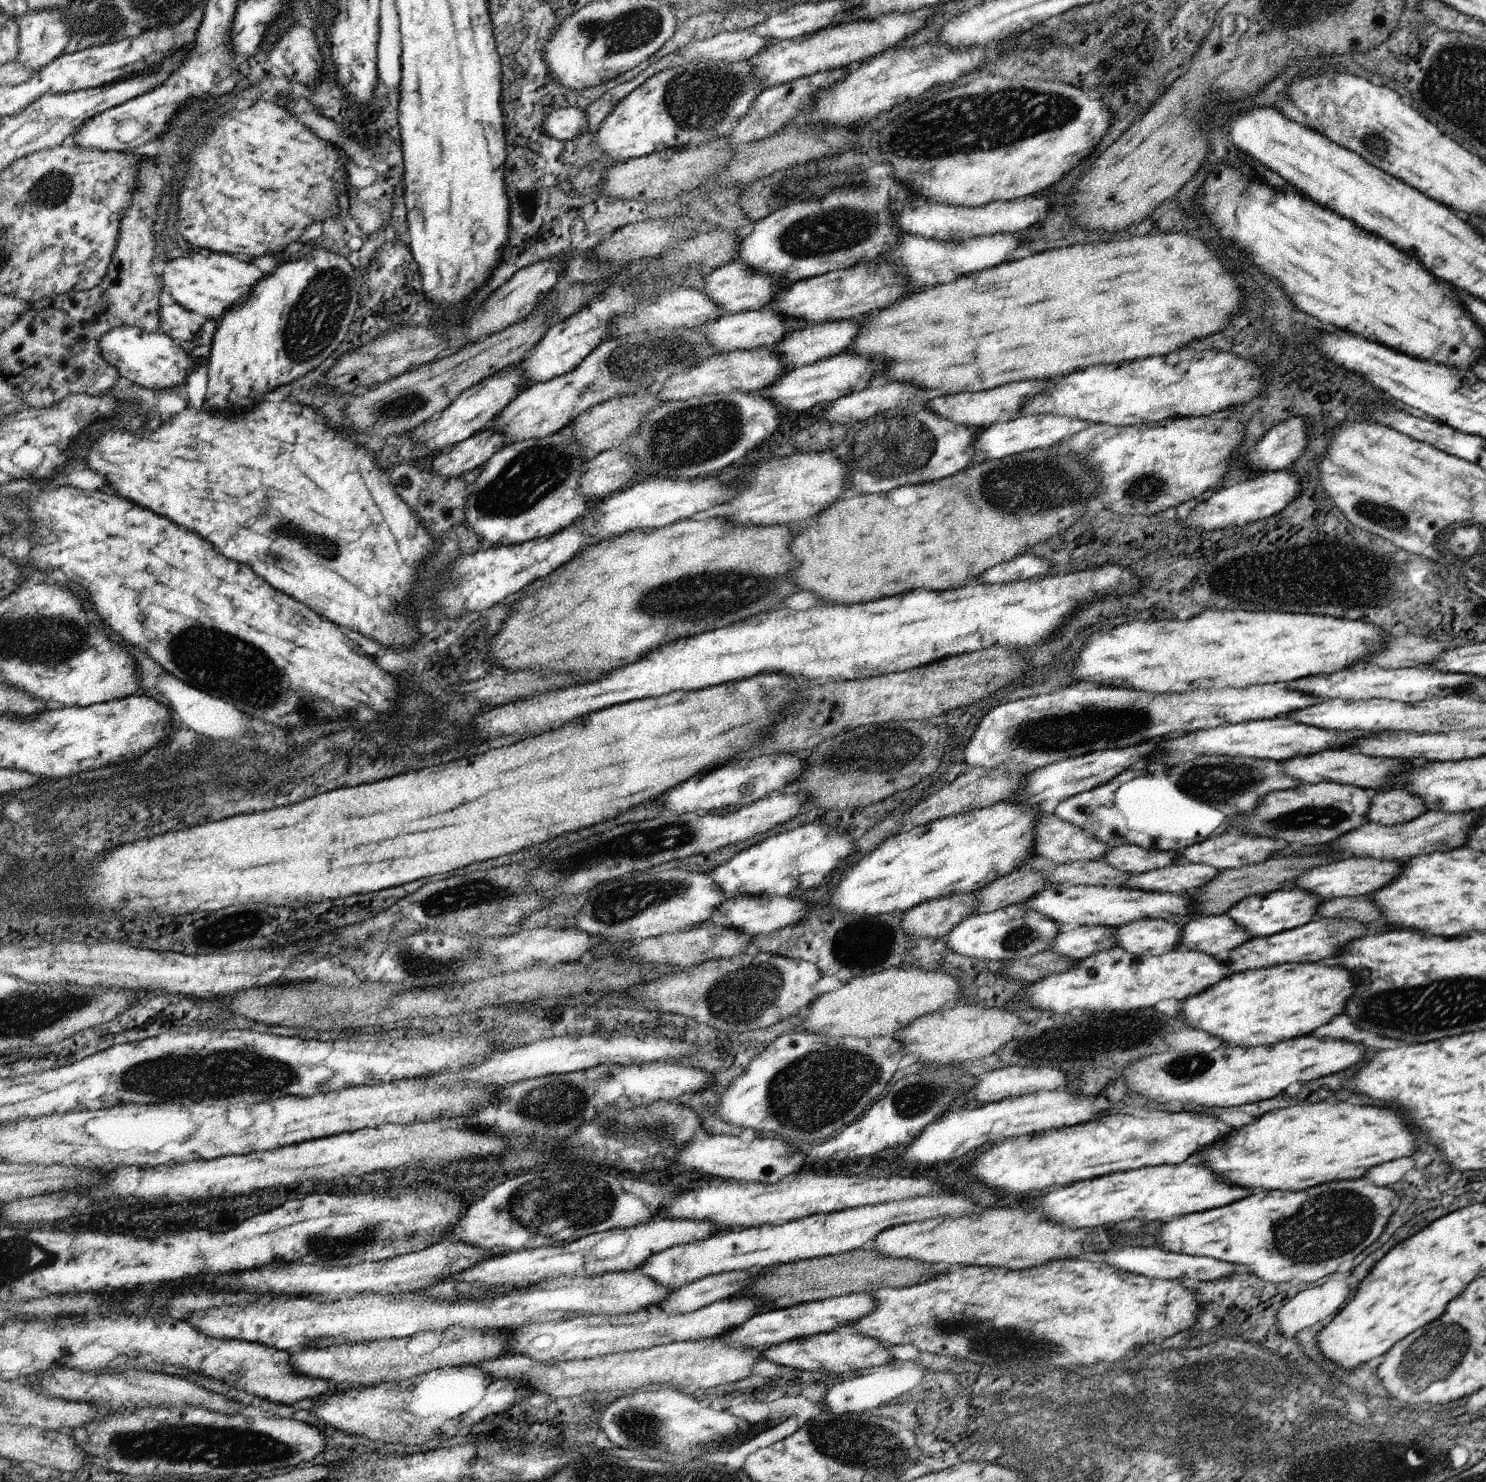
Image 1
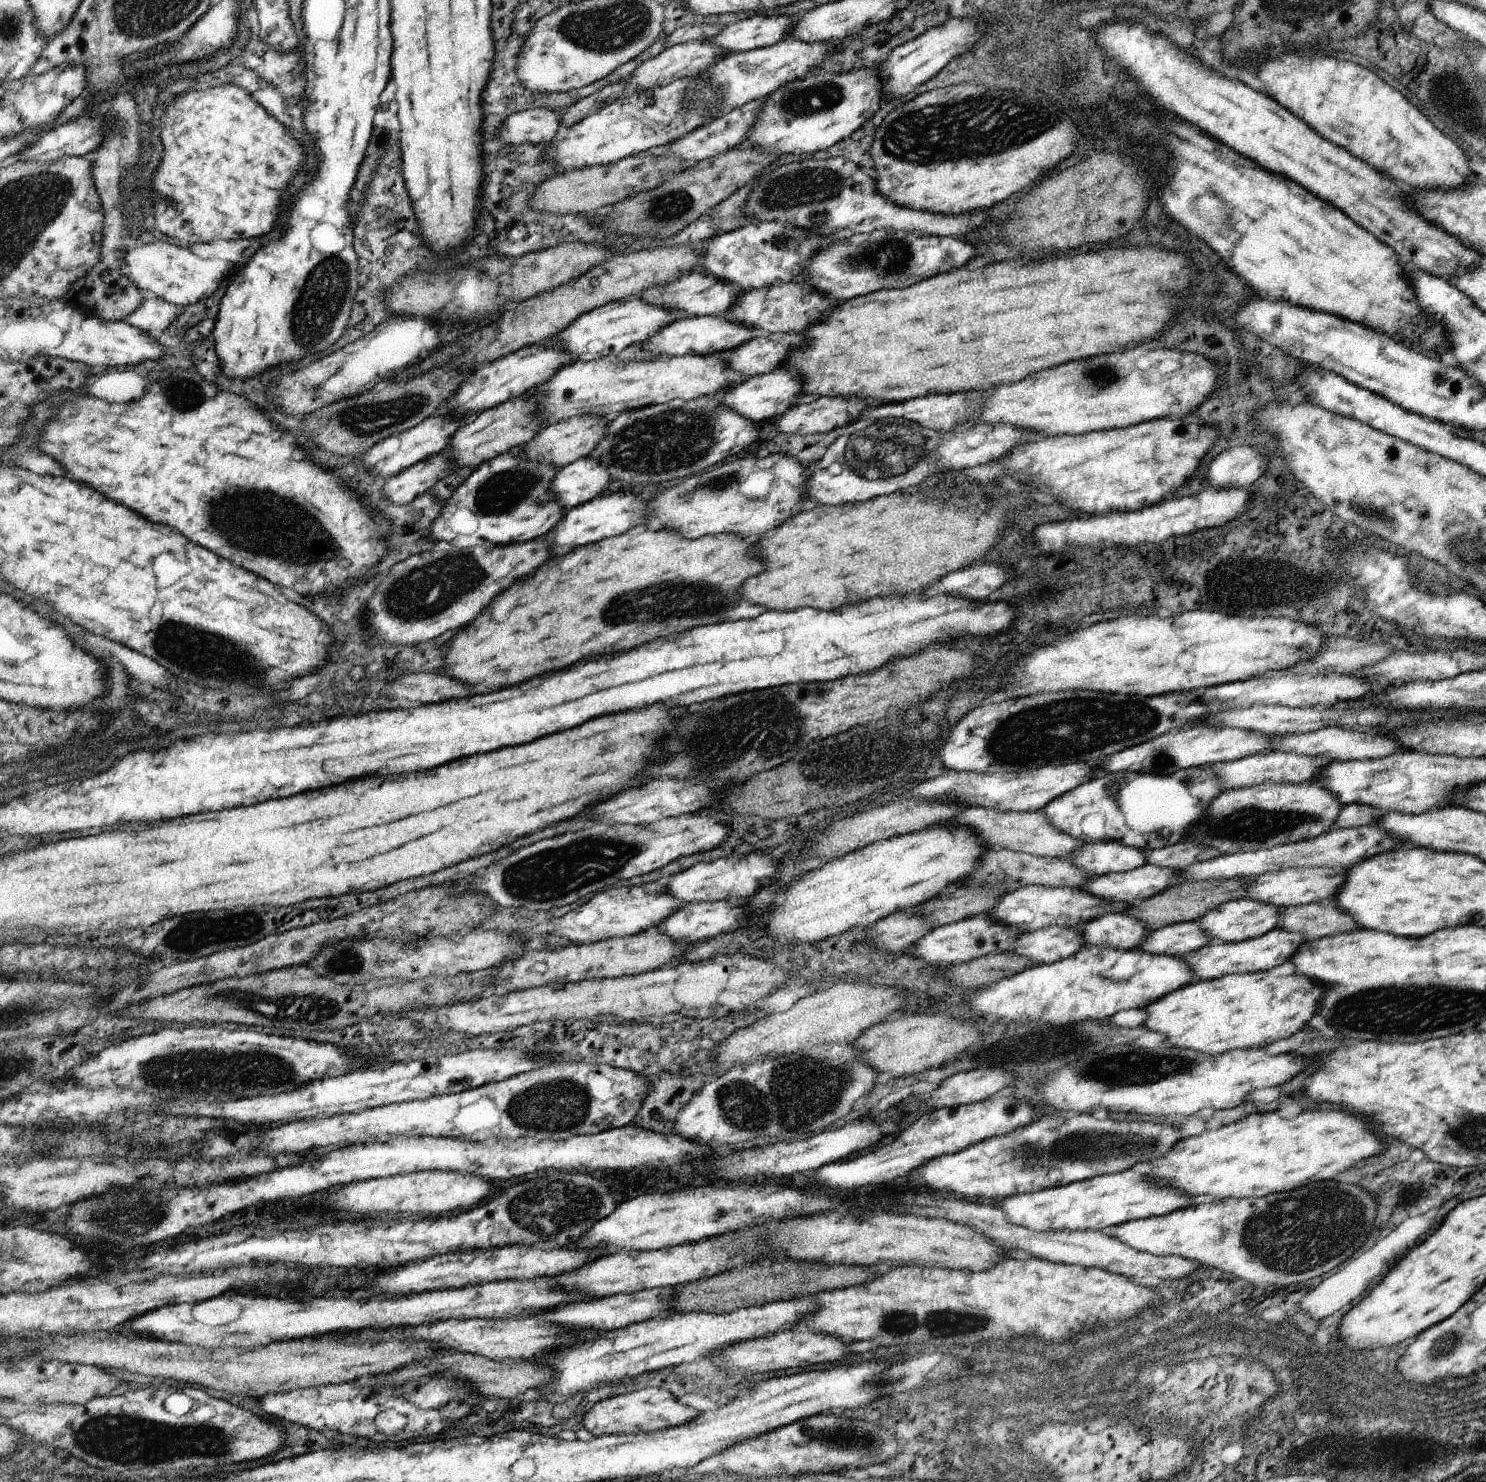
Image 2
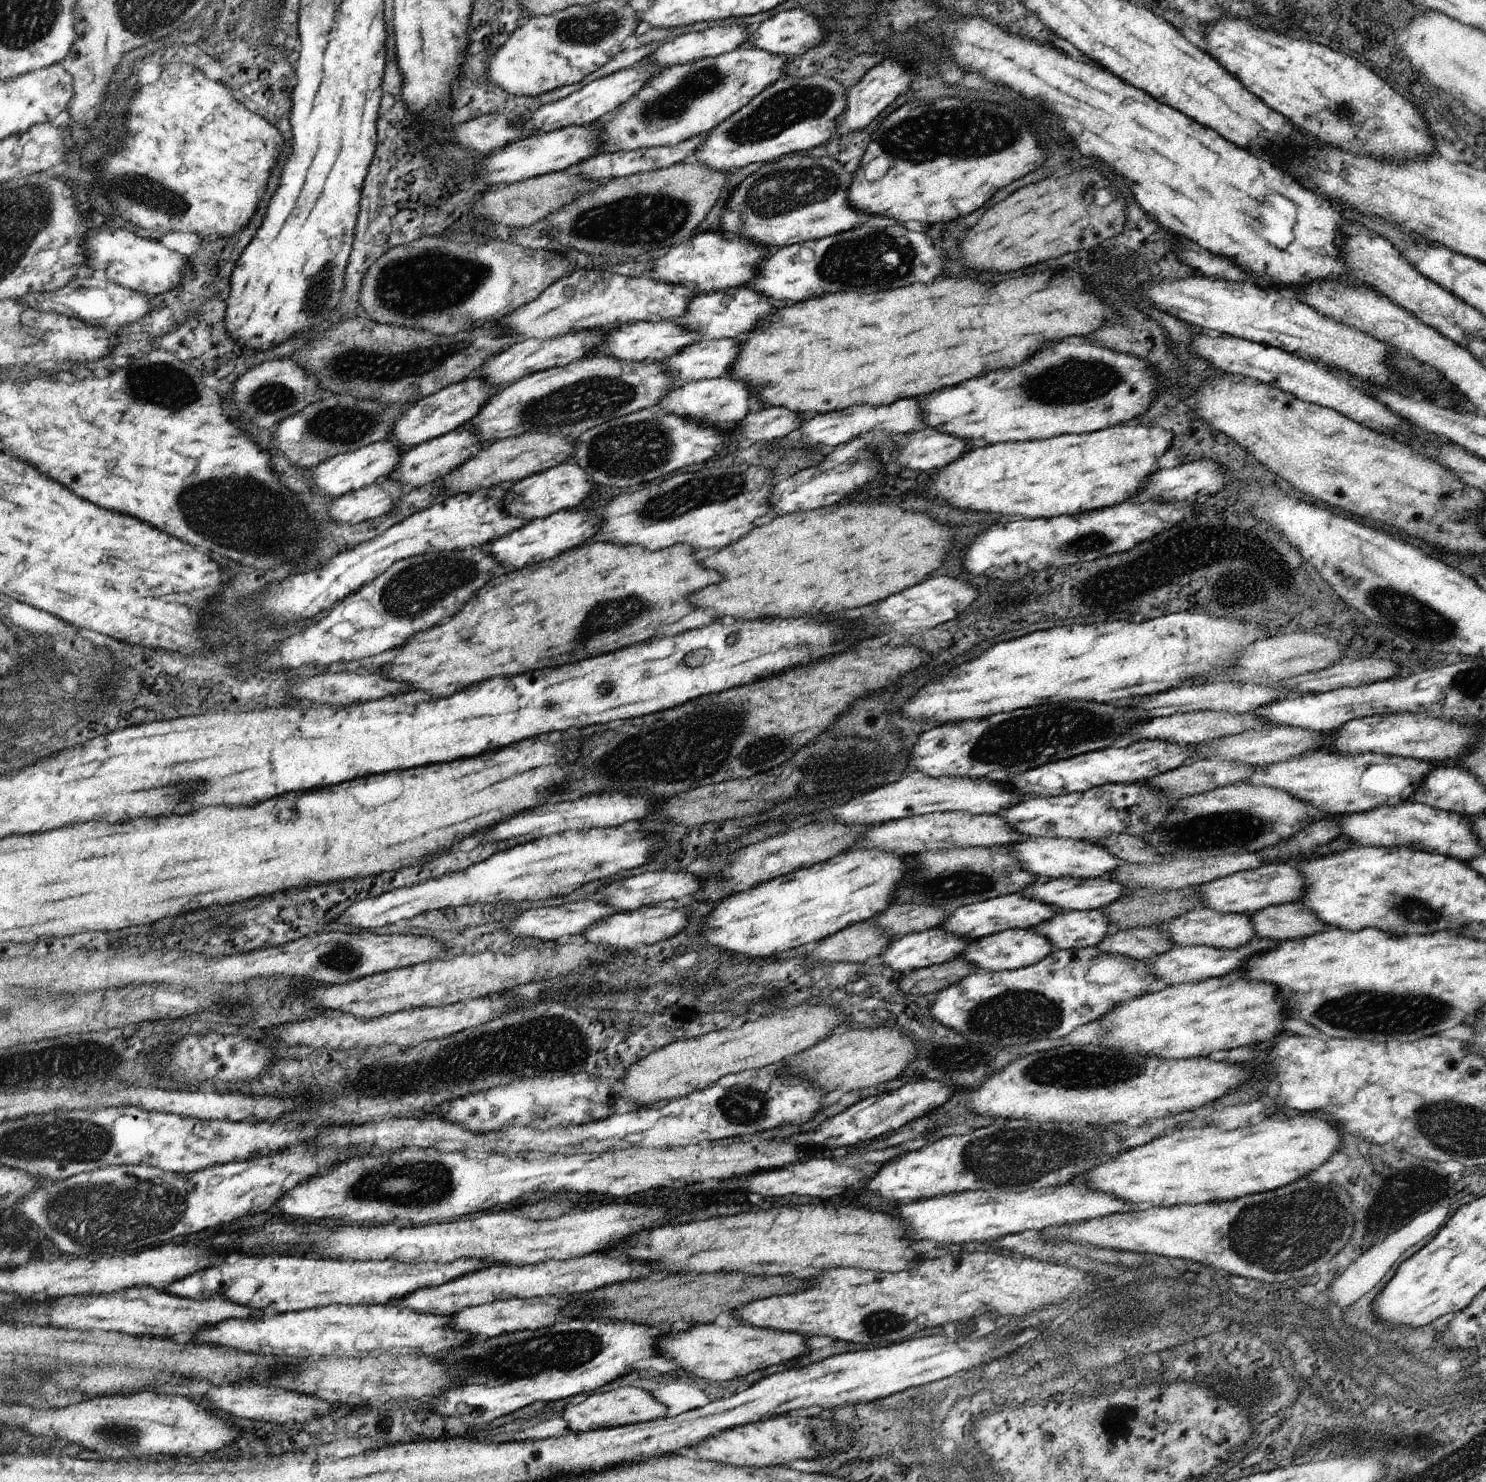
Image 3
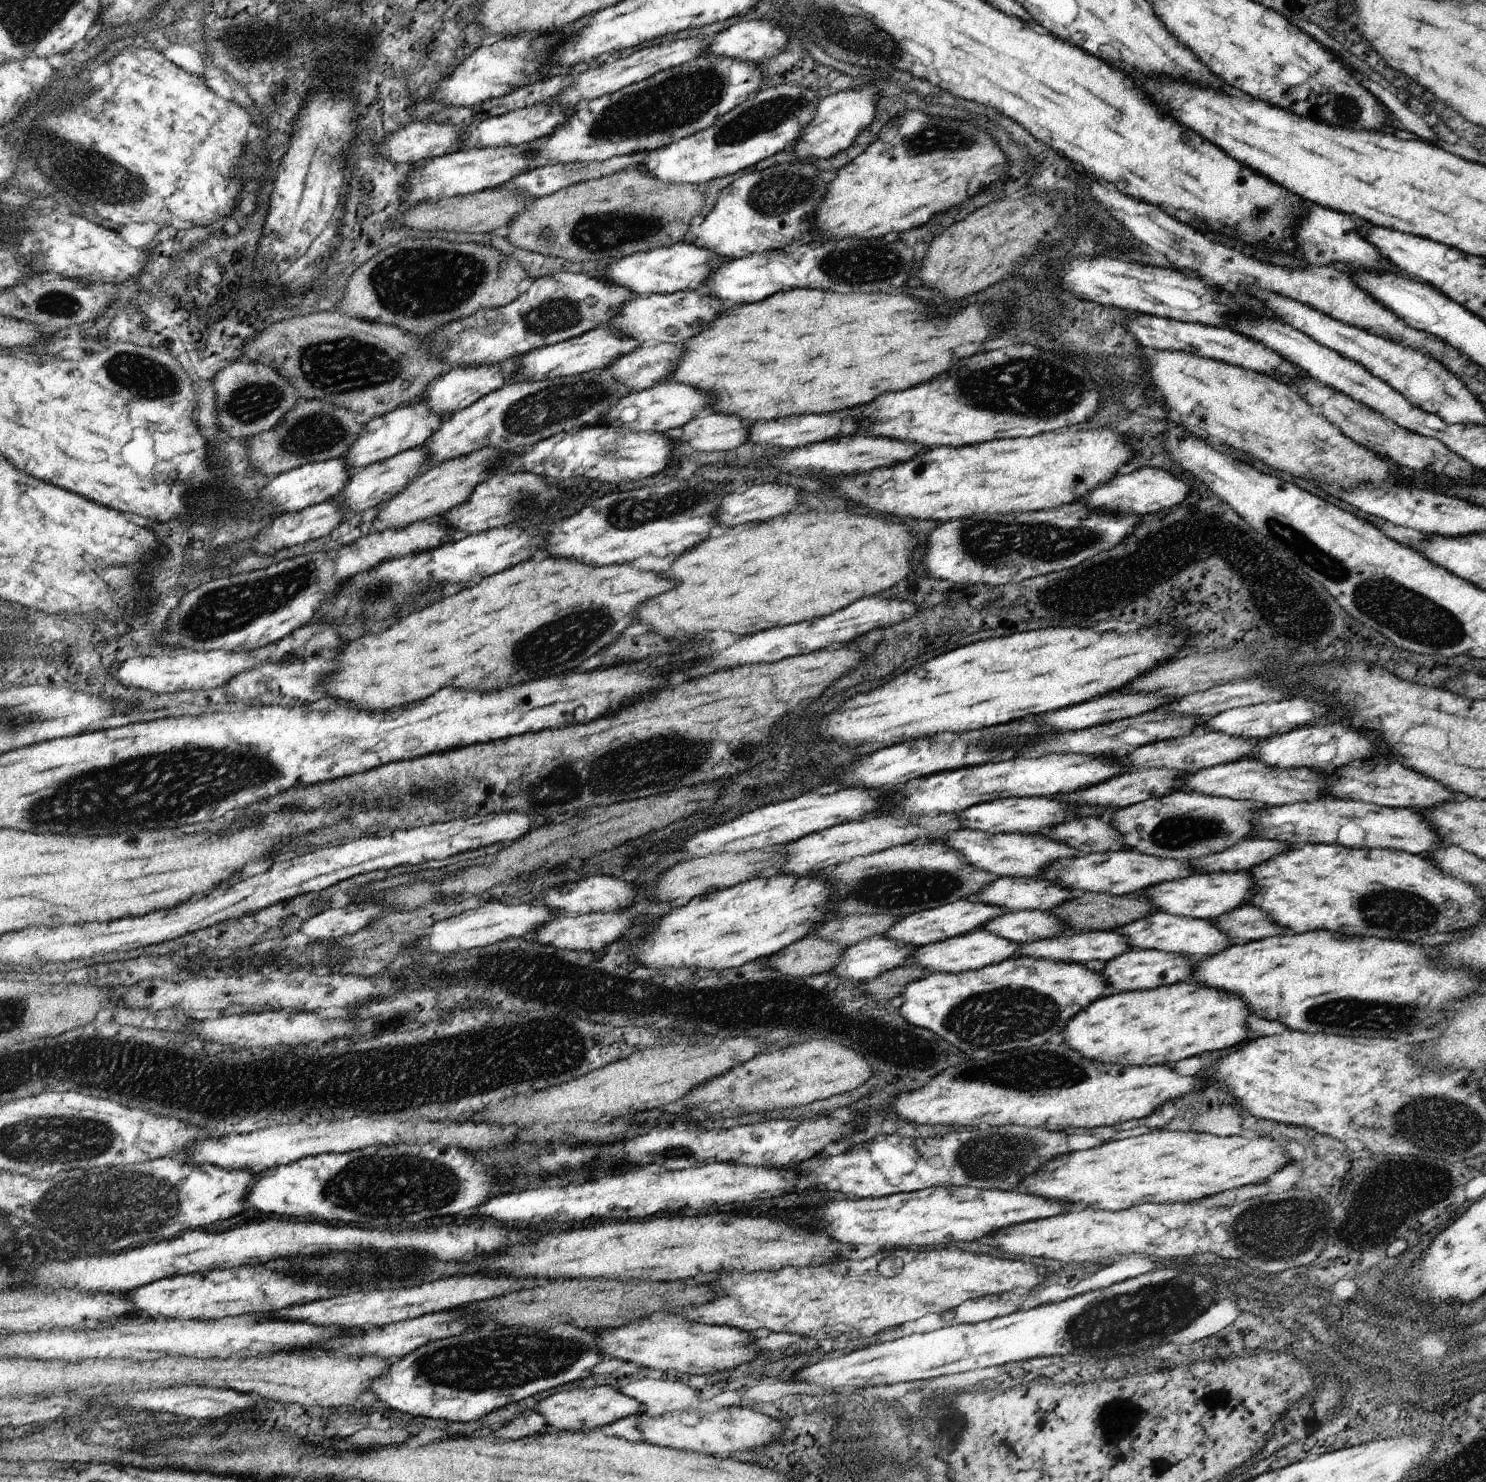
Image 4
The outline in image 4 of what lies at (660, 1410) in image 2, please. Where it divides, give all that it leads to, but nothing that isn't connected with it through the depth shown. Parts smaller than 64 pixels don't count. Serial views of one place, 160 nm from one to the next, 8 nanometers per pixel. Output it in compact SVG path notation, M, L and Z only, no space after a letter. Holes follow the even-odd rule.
M599 1385L587 1390L573 1389L561 1390L547 1398L541 1399L535 1412L541 1413L546 1418L553 1430L563 1431L587 1431L591 1428L605 1427L619 1419L625 1419L631 1415L643 1412L643 1405L635 1398L619 1392L615 1385Z

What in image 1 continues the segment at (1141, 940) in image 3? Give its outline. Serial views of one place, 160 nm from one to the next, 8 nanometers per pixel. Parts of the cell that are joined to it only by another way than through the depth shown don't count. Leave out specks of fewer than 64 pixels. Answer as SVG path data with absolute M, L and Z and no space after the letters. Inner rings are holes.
M1226 914L1199 916L1182 924L1180 944L1223 959L1251 937Z

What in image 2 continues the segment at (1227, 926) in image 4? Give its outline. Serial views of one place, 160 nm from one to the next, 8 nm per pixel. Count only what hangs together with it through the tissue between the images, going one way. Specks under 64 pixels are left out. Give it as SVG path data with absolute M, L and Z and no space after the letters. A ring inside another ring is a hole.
M1333 899L1316 903L1284 907L1281 910L1279 928L1296 933L1298 930L1304 940L1328 937L1346 933L1359 928L1358 924L1339 907Z

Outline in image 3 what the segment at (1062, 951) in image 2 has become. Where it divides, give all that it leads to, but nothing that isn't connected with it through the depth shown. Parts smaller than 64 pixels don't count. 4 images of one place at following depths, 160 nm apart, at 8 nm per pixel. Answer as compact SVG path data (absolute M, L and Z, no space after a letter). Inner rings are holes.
M1007 929L968 942L968 946L958 956L973 963L977 970L1004 971L1041 963L1051 951L1055 951L1055 948L1048 938L1033 929Z

